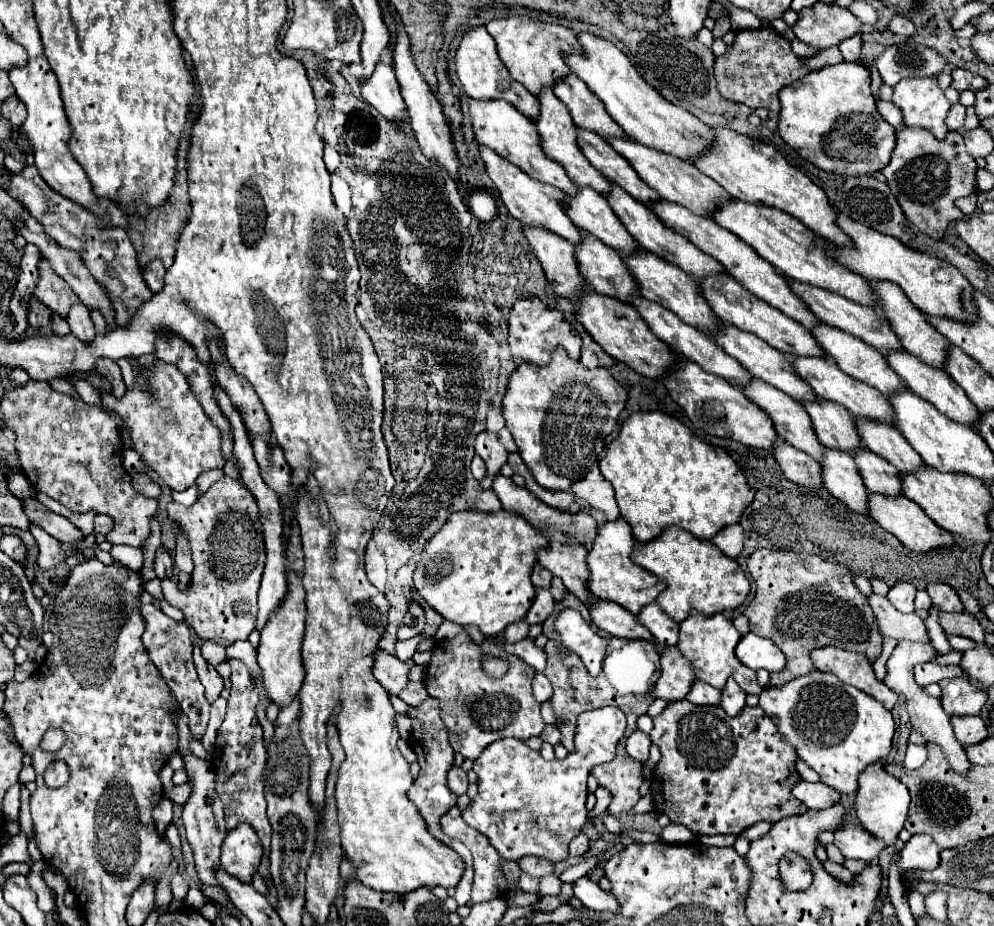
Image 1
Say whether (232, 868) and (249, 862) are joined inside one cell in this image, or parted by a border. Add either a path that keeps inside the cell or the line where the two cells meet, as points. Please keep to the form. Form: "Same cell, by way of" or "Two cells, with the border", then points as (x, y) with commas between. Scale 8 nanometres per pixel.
Same cell, by way of (241, 868)

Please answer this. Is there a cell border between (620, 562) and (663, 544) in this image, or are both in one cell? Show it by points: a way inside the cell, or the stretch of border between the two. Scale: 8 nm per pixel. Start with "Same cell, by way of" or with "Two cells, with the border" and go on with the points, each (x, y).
Two cells, with the border (636, 543), (630, 555), (631, 560), (665, 583), (665, 589), (657, 596), (654, 603)

